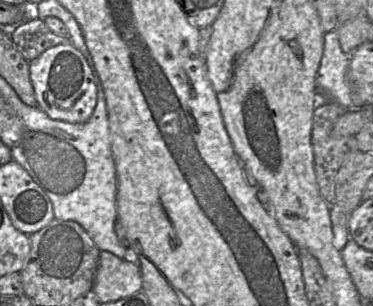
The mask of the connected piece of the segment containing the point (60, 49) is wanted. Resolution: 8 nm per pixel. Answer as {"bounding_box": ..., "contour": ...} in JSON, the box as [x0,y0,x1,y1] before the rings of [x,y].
{"bounding_box":[29,44,97,123],"contour":[[[72,44],[51,47],[29,62],[30,79],[38,106],[54,120],[85,123],[97,103],[97,86],[83,54]]]}

